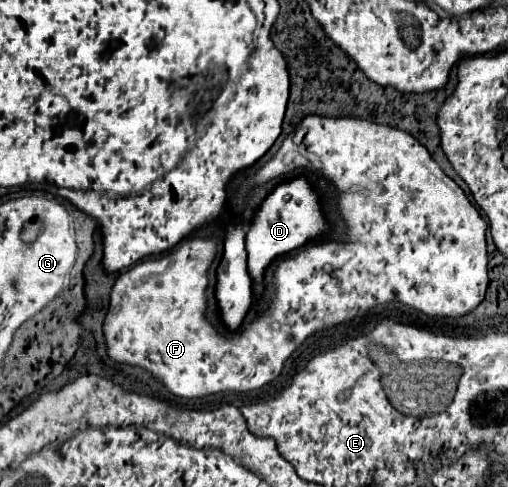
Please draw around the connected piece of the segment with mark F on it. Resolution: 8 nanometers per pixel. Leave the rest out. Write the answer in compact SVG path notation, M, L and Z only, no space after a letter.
M308 115L302 119L302 123L296 127L296 131L292 135L288 135L288 139L282 143L280 151L262 167L258 169L250 181L252 183L266 183L268 179L274 179L274 177L280 177L280 175L286 175L290 171L294 171L296 167L308 167L308 161L306 157L295 160L295 151L300 153L300 147L306 147L310 153L318 155L320 157L320 163L324 167L324 175L328 179L332 179L332 183L336 185L336 189L342 191L340 195L340 203L338 203L338 209L342 213L342 219L346 221L348 225L348 235L346 235L346 241L332 241L332 239L324 239L324 241L316 241L316 243L310 243L310 247L304 247L296 253L290 253L286 257L280 259L278 263L278 269L276 269L276 295L274 299L270 301L270 307L268 311L258 317L254 323L250 323L248 327L244 329L238 329L236 333L228 333L228 331L220 331L216 327L212 327L206 317L204 317L204 311L206 311L206 285L208 285L208 267L210 263L214 261L214 255L216 255L216 243L210 241L210 239L188 239L188 241L182 241L178 243L174 249L170 249L168 253L164 253L162 257L158 259L146 259L146 261L140 261L136 263L132 269L128 269L126 273L122 273L116 283L114 283L114 289L112 289L112 295L110 295L110 309L104 317L104 323L102 323L102 331L104 331L104 339L106 339L106 353L112 361L116 363L124 363L124 365L132 365L132 367L142 367L144 371L148 371L156 381L160 381L170 393L174 393L176 397L186 397L186 399L200 399L200 397L206 397L206 395L214 395L214 393L224 393L224 391L240 391L240 393L246 393L246 391L254 391L254 389L260 389L264 387L266 383L274 381L286 359L310 337L314 335L316 331L322 331L322 329L328 329L328 327L334 327L334 325L342 325L342 323L348 323L352 321L354 317L358 315L364 315L366 311L374 309L376 305L382 305L382 303L390 303L390 301L400 301L416 311L422 311L430 317L464 317L468 315L470 311L474 311L486 297L486 289L488 289L488 247L486 247L486 221L478 215L476 207L470 203L470 199L466 197L466 193L440 169L440 165L432 159L432 155L428 153L428 149L424 145L420 145L410 133L406 131L400 131L400 129L394 129L394 127L388 127L388 125L378 125L378 123L372 123L372 121L362 121L362 119L332 119L332 117L320 117L320 115Z

